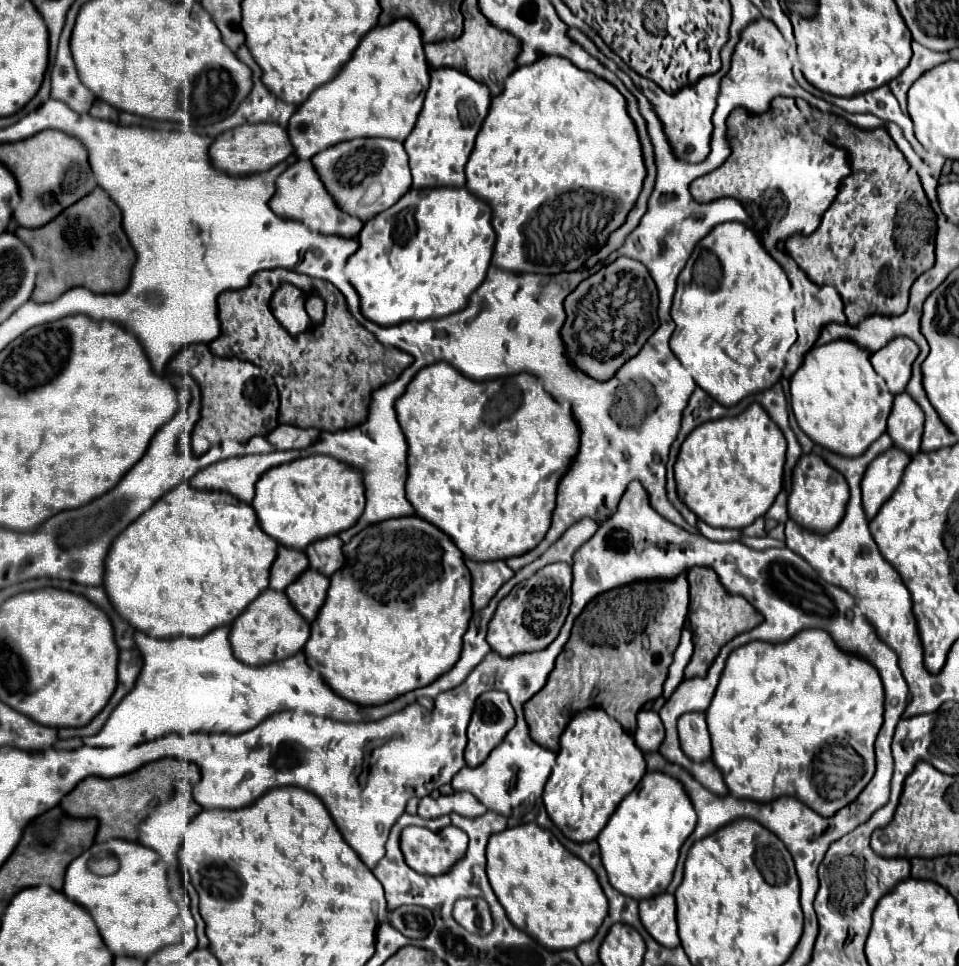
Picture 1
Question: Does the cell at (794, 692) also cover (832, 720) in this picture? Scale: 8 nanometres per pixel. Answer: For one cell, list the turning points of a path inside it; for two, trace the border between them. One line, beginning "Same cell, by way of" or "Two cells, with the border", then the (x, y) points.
Same cell, by way of (815, 714)

